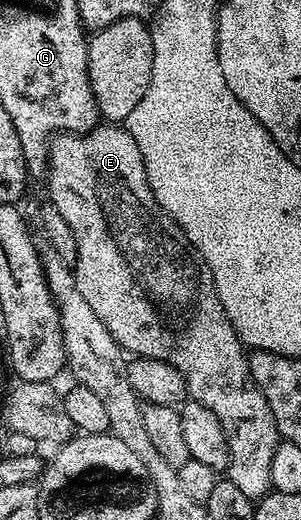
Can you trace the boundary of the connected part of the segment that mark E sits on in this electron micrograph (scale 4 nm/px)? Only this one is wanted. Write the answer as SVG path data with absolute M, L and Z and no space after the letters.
M116 123L97 124L91 133L58 133L48 146L47 181L48 193L52 196L49 197L50 203L58 211L58 215L62 215L62 219L66 219L66 224L69 225L70 231L74 231L74 239L78 243L78 259L74 272L78 291L82 291L82 299L86 299L86 303L90 303L94 315L98 315L98 319L102 319L106 331L110 331L110 335L120 344L120 348L124 350L125 354L162 359L170 362L178 370L188 388L188 397L210 407L210 411L214 411L214 415L218 415L218 423L222 423L222 431L226 431L226 439L230 447L230 463L226 470L227 480L232 481L234 487L238 487L238 491L242 491L242 495L247 497L259 499L268 496L272 489L270 463L274 463L274 451L282 440L276 429L274 415L270 411L270 403L266 403L266 395L262 395L258 383L254 383L254 379L250 375L246 346L240 340L235 327L230 323L230 319L222 307L222 299L218 299L218 291L210 267L202 259L202 255L193 250L190 239L186 239L184 232L176 226L174 218L158 203L148 182L142 151L138 151L138 143L134 143L127 128Z

